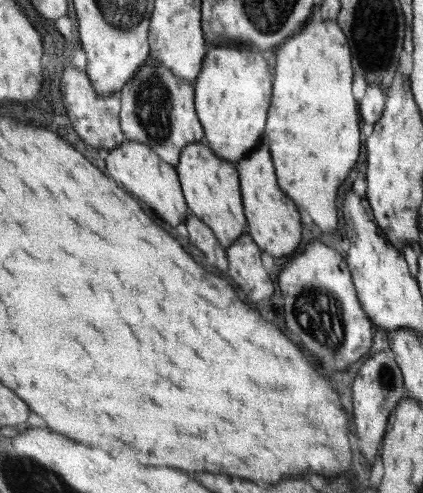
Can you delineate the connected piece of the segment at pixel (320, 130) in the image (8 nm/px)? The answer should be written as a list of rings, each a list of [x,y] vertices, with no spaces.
[[[309,20],[299,32],[285,39],[277,50],[273,98],[267,116],[265,140],[269,144],[281,190],[289,194],[297,208],[306,210],[323,232],[333,232],[339,224],[337,188],[355,166],[361,150],[359,108],[353,97],[351,49],[344,30],[331,20]]]

